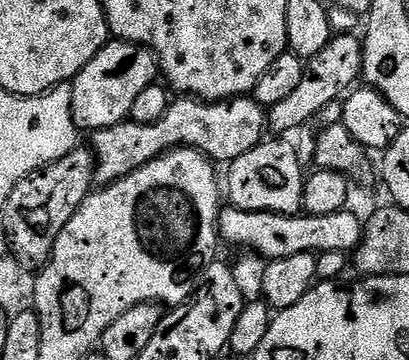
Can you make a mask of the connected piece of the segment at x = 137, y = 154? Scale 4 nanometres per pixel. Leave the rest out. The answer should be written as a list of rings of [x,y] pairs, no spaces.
[[[179,95],[157,123],[137,123],[128,119],[90,134],[89,148],[95,154],[94,184],[99,187],[112,185],[172,149],[195,149],[212,162],[230,163],[241,159],[245,151],[253,151],[253,147],[264,140],[268,129],[267,109],[258,105],[254,96],[232,97],[230,101],[200,101],[198,97]]]

